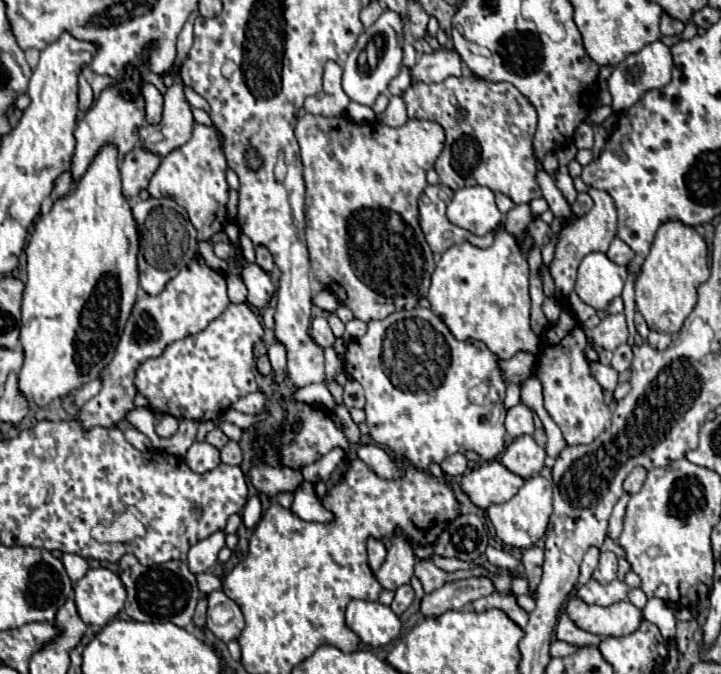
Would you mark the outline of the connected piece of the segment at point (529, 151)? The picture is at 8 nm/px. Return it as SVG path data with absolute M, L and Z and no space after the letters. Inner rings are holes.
M472 73L469 75L463 75L461 77L449 77L443 81L443 83L433 83L433 85L425 85L425 83L413 83L403 95L403 101L405 101L405 105L407 105L407 115L409 115L409 119L431 119L431 121L437 121L443 129L445 129L445 149L443 149L443 153L441 153L441 159L437 159L435 161L435 171L437 171L437 175L439 175L439 181L443 183L443 185L447 185L449 189L453 189L453 191L457 191L457 189L461 189L461 187L467 187L467 185L485 185L485 187L489 187L489 189L493 189L493 191L499 191L499 193L503 193L505 197L509 197L515 205L519 205L519 203L529 203L531 199L537 199L537 197L541 197L541 189L539 189L539 185L535 183L535 171L537 171L537 165L535 165L535 157L533 157L533 145L531 145L531 141L533 141L533 133L535 133L535 127L537 127L537 113L535 113L535 109L533 109L533 105L513 87L513 85L509 85L509 83L491 83L487 84L487 81L473 75ZM459 109L463 109L465 113L467 113L467 117L465 119L459 119L457 117L457 111Z

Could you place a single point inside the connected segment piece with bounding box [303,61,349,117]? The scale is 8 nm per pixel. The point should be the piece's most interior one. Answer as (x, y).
(332, 100)

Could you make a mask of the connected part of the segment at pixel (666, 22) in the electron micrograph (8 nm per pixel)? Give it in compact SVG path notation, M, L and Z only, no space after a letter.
M663 13L663 17L661 17L661 33L667 35L667 37L673 37L673 35L679 35L681 31L683 31L683 23L671 19L669 15Z

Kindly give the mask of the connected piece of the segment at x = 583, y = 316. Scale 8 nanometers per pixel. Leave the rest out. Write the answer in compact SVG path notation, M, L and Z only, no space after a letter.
M572 291L567 298L567 302L570 305L571 311L573 311L574 315L579 319L580 322L585 322L591 316L597 314L597 311L593 309L591 306L587 306L575 291Z

